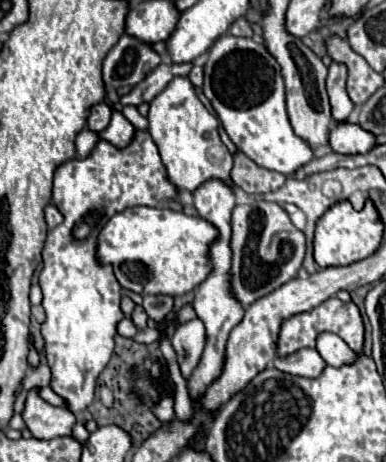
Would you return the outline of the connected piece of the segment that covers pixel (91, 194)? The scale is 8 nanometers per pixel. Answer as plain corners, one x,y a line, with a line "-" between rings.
135,128
135,136
125,148
99,140
87,158
67,160
55,170
51,202
65,220
49,230
43,246
39,286
43,290
47,320
41,328
53,372
51,388
67,400
67,408
73,414
91,404
95,380
111,358
113,336
123,318
119,308
121,286
113,274
113,266
101,264
95,254
99,230
103,230
115,212
131,206
163,206
177,196
179,190
167,182
167,170
163,170
159,150
147,130

